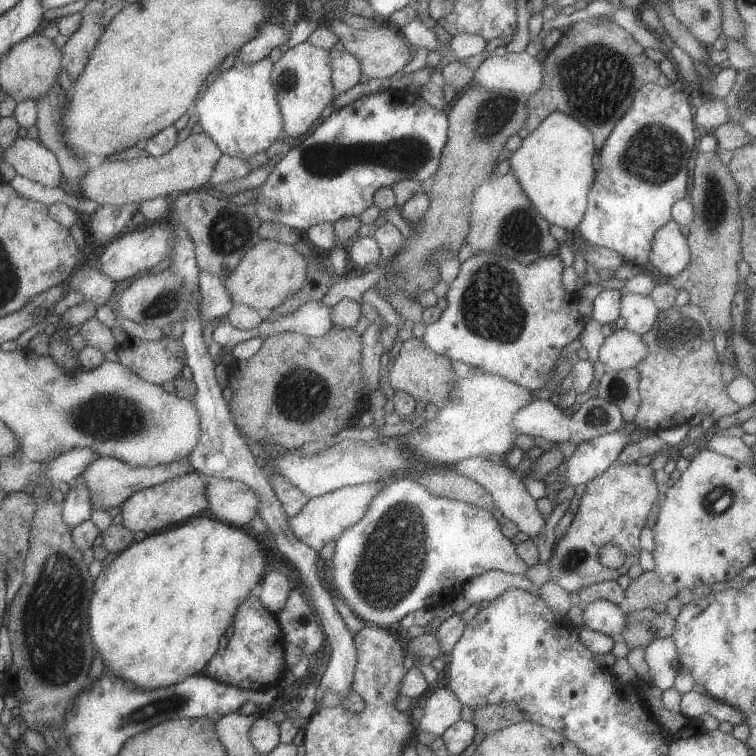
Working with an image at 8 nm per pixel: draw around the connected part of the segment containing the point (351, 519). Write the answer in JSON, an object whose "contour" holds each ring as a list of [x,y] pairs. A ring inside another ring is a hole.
{"contour":[[[389,481],[345,486],[325,493],[323,496],[310,498],[295,516],[287,517],[287,524],[297,540],[301,540],[303,544],[318,553],[325,542],[337,540],[345,528],[351,528],[365,516],[365,510],[369,508],[369,502],[373,500],[373,496],[377,496]]]}

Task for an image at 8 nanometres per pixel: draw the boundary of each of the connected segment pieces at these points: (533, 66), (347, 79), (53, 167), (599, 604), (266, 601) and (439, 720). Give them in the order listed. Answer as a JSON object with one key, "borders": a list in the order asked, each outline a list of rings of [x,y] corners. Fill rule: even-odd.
{"borders":[[[[524,50],[521,52],[511,52],[501,56],[493,54],[484,58],[483,61],[472,72],[472,82],[475,82],[479,88],[491,92],[491,90],[505,90],[517,94],[529,96],[535,94],[541,88],[543,82],[542,63],[536,60],[535,56],[529,55]]],[[[331,48],[329,58],[331,58],[330,79],[336,95],[349,90],[359,82],[359,76],[361,76],[362,72],[357,57],[347,51]]],[[[17,137],[11,146],[2,150],[1,160],[10,164],[17,175],[45,188],[57,188],[61,183],[57,159],[38,140]]],[[[594,600],[584,604],[582,609],[583,624],[588,629],[619,639],[625,628],[625,614],[617,604],[608,600]]],[[[269,570],[261,579],[260,586],[256,591],[261,606],[269,612],[269,614],[276,615],[283,604],[285,604],[285,598],[287,598],[287,592],[291,584],[285,573],[281,570]]],[[[438,688],[418,704],[422,715],[416,724],[417,733],[427,732],[433,736],[441,736],[459,718],[461,702],[455,698],[449,688]]]]}

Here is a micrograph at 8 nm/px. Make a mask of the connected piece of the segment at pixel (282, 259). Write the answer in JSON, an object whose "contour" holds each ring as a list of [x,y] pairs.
{"contour":[[[258,240],[247,250],[237,266],[221,281],[233,305],[251,306],[264,313],[273,310],[289,296],[295,296],[304,283],[305,260],[294,246],[277,240]]]}

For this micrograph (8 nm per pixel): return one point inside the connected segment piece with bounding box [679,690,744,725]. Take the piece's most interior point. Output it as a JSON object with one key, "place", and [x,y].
{"place":[692,704]}

